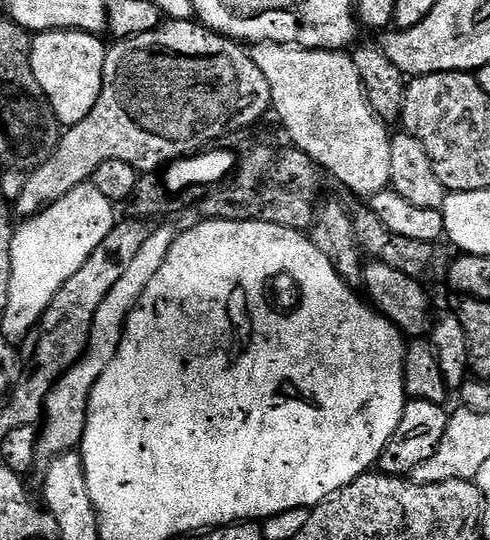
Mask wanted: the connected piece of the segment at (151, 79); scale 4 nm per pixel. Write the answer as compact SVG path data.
M167 19L159 24L156 30L145 32L139 36L130 36L127 40L119 40L109 45L106 61L104 62L104 82L100 90L100 98L96 98L96 106L92 106L92 114L88 114L88 118L84 118L84 122L69 125L61 133L56 150L50 155L50 160L44 162L39 168L33 169L23 179L27 180L23 182L22 189L18 192L18 204L16 200L17 215L22 218L37 216L49 204L54 204L60 198L64 198L64 194L68 194L76 186L87 183L93 177L96 166L100 166L100 162L108 162L109 160L128 162L128 166L132 166L139 174L156 170L158 172L173 163L174 160L202 152L207 146L218 142L213 142L213 140L218 140L221 136L228 135L229 132L242 132L245 128L252 127L265 112L269 113L271 108L268 78L264 78L260 66L256 66L256 62L252 62L249 51L239 41L219 36L217 32L213 32L212 29L207 28L201 22Z

